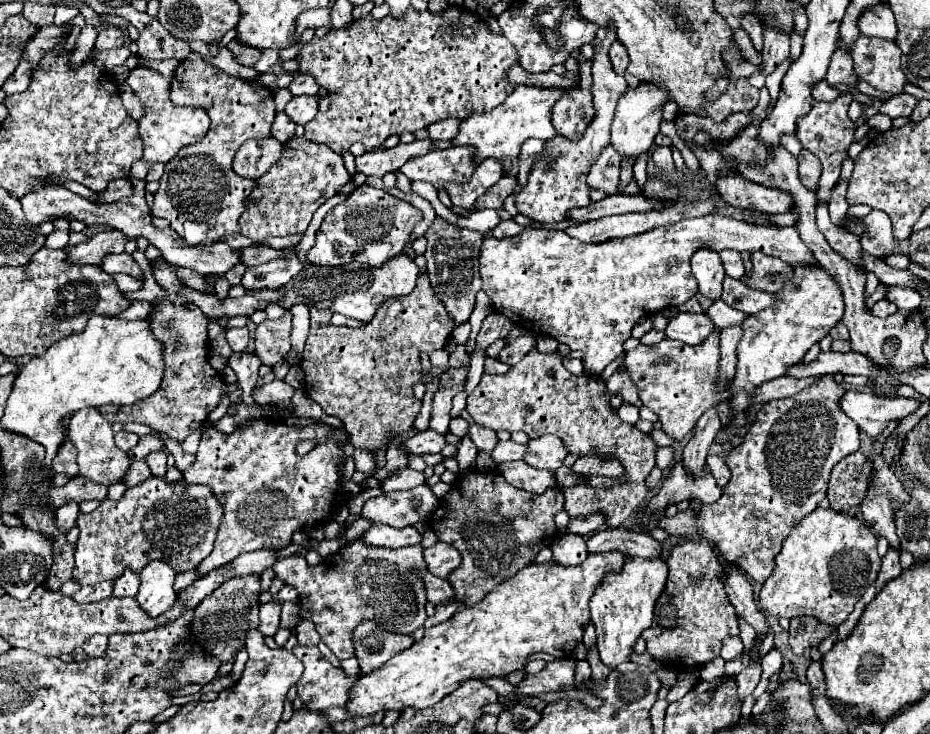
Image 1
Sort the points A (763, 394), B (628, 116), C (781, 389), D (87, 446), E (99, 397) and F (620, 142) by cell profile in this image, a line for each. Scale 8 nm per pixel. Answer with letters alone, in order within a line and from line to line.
A C
B F
D
E

